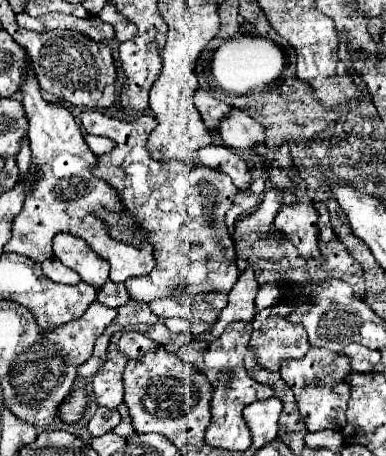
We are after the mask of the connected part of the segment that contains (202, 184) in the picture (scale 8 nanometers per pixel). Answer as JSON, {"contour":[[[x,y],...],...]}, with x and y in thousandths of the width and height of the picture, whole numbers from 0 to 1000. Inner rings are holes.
{"contour":[[[212,239],[207,270],[223,292],[280,300],[301,314],[285,336],[254,340],[238,366],[244,388],[269,393],[306,423],[321,454],[321,471],[280,458],[254,463],[254,471],[275,480],[280,511],[295,524],[360,539],[352,518],[368,500],[383,511],[378,529],[394,537],[404,586],[383,603],[337,607],[321,621],[337,621],[332,634],[352,621],[347,651],[363,651],[363,634],[368,651],[440,651],[466,621],[482,621],[497,647],[539,638],[591,643],[622,603],[606,529],[580,493],[580,471],[617,423],[596,388],[539,366],[492,366],[466,353],[415,357],[394,349],[378,331],[378,309],[404,279],[404,261],[389,252],[363,252],[347,265],[306,265],[254,239]]]}

